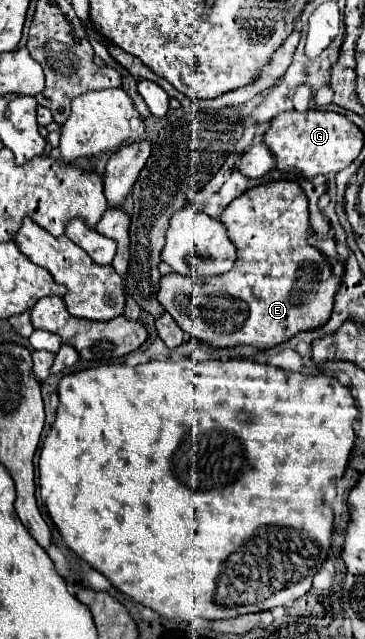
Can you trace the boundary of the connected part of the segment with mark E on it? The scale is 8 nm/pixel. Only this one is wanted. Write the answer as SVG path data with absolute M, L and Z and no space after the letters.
M270 181L252 187L238 199L234 199L220 215L228 229L228 237L238 251L234 267L220 277L206 277L192 285L192 277L178 273L164 275L160 279L158 301L172 315L172 319L196 341L204 341L212 347L236 347L254 345L258 349L272 349L302 331L322 327L332 313L332 303L340 279L332 273L332 267L318 249L308 245L308 199L294 181Z

